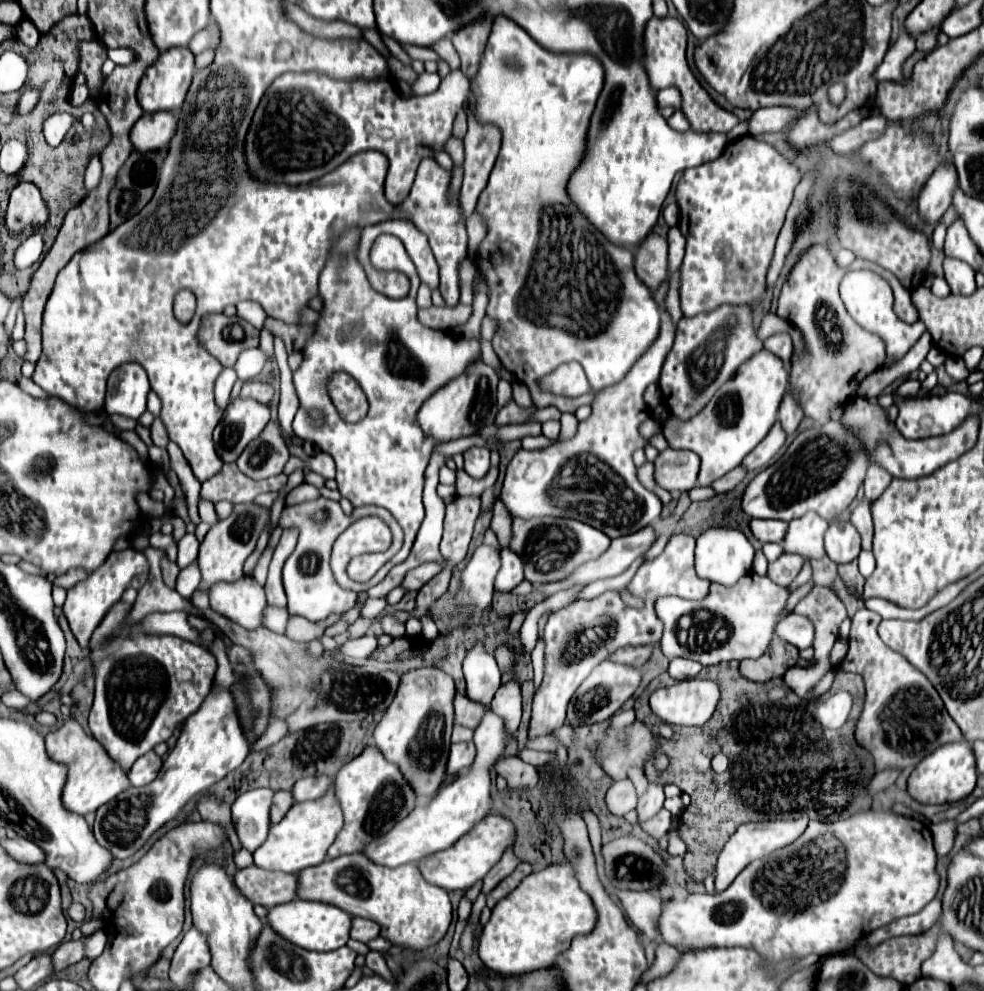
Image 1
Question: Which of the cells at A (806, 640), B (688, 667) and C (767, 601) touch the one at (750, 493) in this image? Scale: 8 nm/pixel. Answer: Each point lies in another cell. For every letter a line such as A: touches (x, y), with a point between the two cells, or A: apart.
A: apart
B: apart
C: apart

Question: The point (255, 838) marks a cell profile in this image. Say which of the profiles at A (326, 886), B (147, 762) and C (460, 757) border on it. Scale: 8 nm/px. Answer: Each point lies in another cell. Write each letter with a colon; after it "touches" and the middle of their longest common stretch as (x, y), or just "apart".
A: apart
B: apart
C: apart

